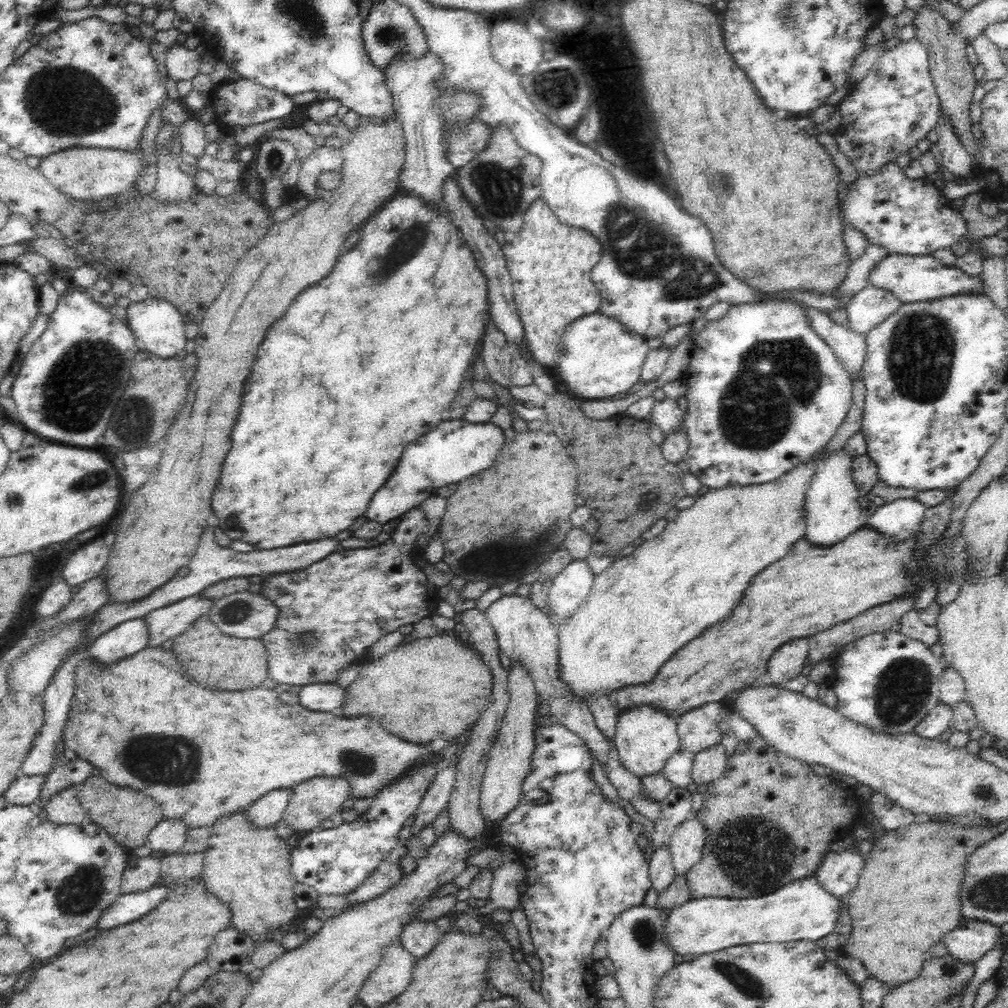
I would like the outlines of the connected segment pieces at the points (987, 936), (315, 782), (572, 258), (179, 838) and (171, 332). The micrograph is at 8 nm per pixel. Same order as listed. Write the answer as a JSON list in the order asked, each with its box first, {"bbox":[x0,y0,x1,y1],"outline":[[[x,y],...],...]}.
[{"bbox":[944,918,1003,964],"outline":[[[963,918],[954,929],[950,934],[946,934],[944,944],[948,949],[948,954],[962,964],[975,964],[988,950],[992,950],[1003,936],[1000,926],[992,926],[989,922],[980,922],[979,920],[966,918]]]},{"bbox":[283,778,351,835],"outline":[[[311,778],[292,790],[293,796],[283,817],[297,835],[318,828],[322,821],[341,813],[342,804],[351,799],[346,778]]]},{"bbox":[495,198,602,370],"outline":[[[540,198],[524,214],[520,233],[496,230],[495,240],[506,256],[514,280],[514,300],[524,327],[524,347],[532,359],[548,370],[558,366],[560,336],[564,328],[582,314],[600,310],[600,290],[590,278],[590,270],[600,262],[602,246],[587,230],[562,224]]]},{"bbox":[147,818,188,854],"outline":[[[165,818],[158,822],[147,836],[148,846],[152,850],[159,850],[161,854],[176,853],[185,843],[188,829],[185,821]]]},{"bbox":[125,296,187,358],"outline":[[[148,296],[143,302],[132,303],[126,309],[128,316],[125,321],[131,328],[140,351],[155,354],[158,358],[172,358],[184,354],[187,320],[174,305],[164,299]]]}]

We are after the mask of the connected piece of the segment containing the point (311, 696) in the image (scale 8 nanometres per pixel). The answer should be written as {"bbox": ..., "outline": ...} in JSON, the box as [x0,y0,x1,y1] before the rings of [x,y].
{"bbox":[300,683,346,712],"outline":[[[315,683],[300,688],[300,704],[314,712],[330,712],[344,706],[346,690],[336,683]]]}

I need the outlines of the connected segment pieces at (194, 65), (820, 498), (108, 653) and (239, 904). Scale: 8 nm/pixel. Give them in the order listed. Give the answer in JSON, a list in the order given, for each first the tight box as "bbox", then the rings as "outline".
[{"bbox":[165,44,201,81],"outline":[[[176,44],[167,50],[165,55],[167,73],[176,81],[190,80],[200,73],[201,55],[194,49]]]},{"bbox":[803,449,867,546],"outline":[[[843,449],[835,451],[817,466],[811,478],[803,504],[806,515],[804,537],[818,546],[840,542],[842,538],[850,536],[858,526],[863,526],[866,522],[867,514],[858,503],[860,491],[852,477],[852,460],[852,455]]]},{"bbox":[88,619,150,666],"outline":[[[130,619],[101,634],[90,646],[88,656],[101,666],[110,666],[146,649],[148,642],[150,633],[146,619]]]},{"bbox":[200,810,300,944],"outline":[[[246,810],[238,811],[234,814],[229,814],[223,817],[218,818],[216,822],[210,827],[210,838],[207,842],[207,847],[203,850],[204,860],[203,867],[201,870],[200,878],[205,882],[206,888],[220,901],[226,903],[228,907],[230,907],[230,912],[232,913],[232,925],[239,931],[247,936],[250,936],[256,944],[266,941],[279,941],[281,938],[287,934],[286,927],[294,921],[294,918],[300,914],[300,909],[296,906],[294,902],[294,893],[293,888],[297,883],[296,879],[291,875],[291,851],[288,847],[288,842],[286,839],[282,839],[278,832],[276,831],[276,827],[268,827],[268,828],[258,828],[256,825],[252,825],[250,823],[250,819],[248,819],[248,813]]]}]

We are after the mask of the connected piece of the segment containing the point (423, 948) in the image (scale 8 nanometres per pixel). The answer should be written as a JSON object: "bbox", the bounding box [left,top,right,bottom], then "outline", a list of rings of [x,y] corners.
{"bbox":[401,920,442,959],"outline":[[[414,920],[405,926],[401,944],[415,959],[420,959],[432,952],[442,936],[434,921]]]}

